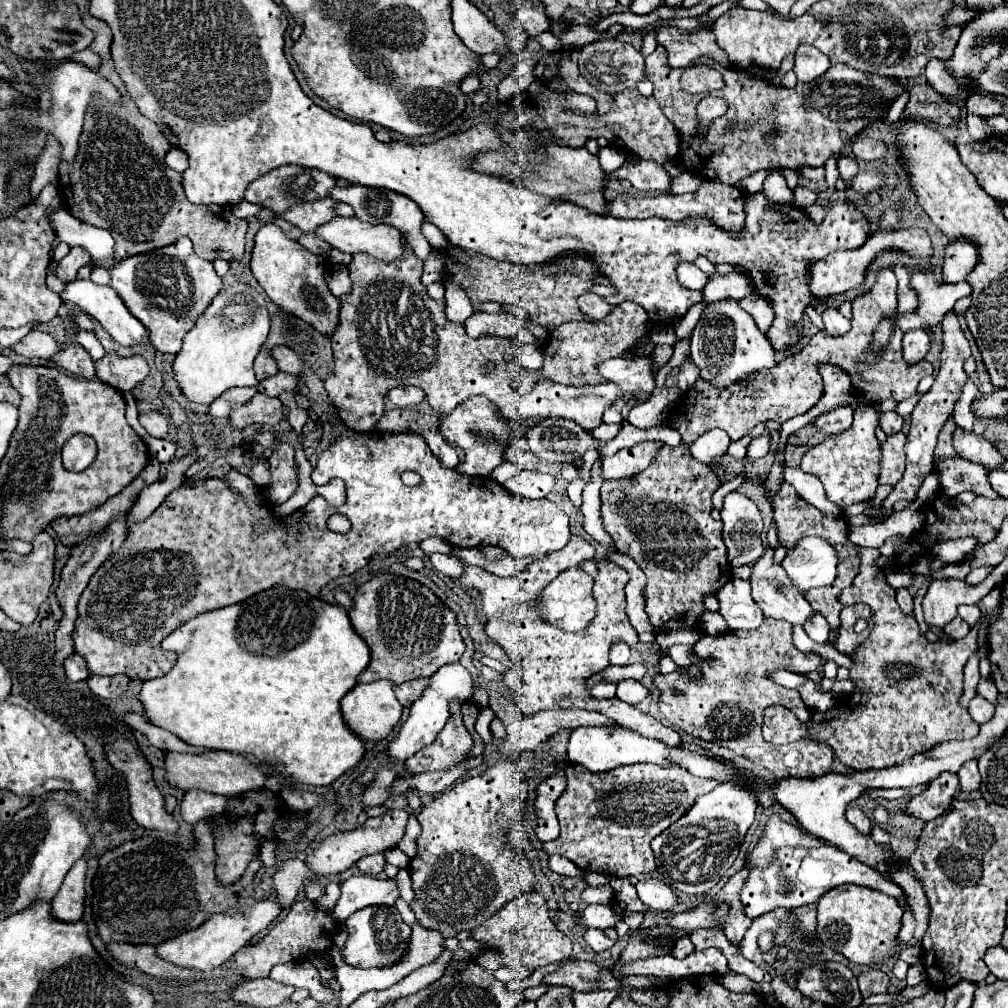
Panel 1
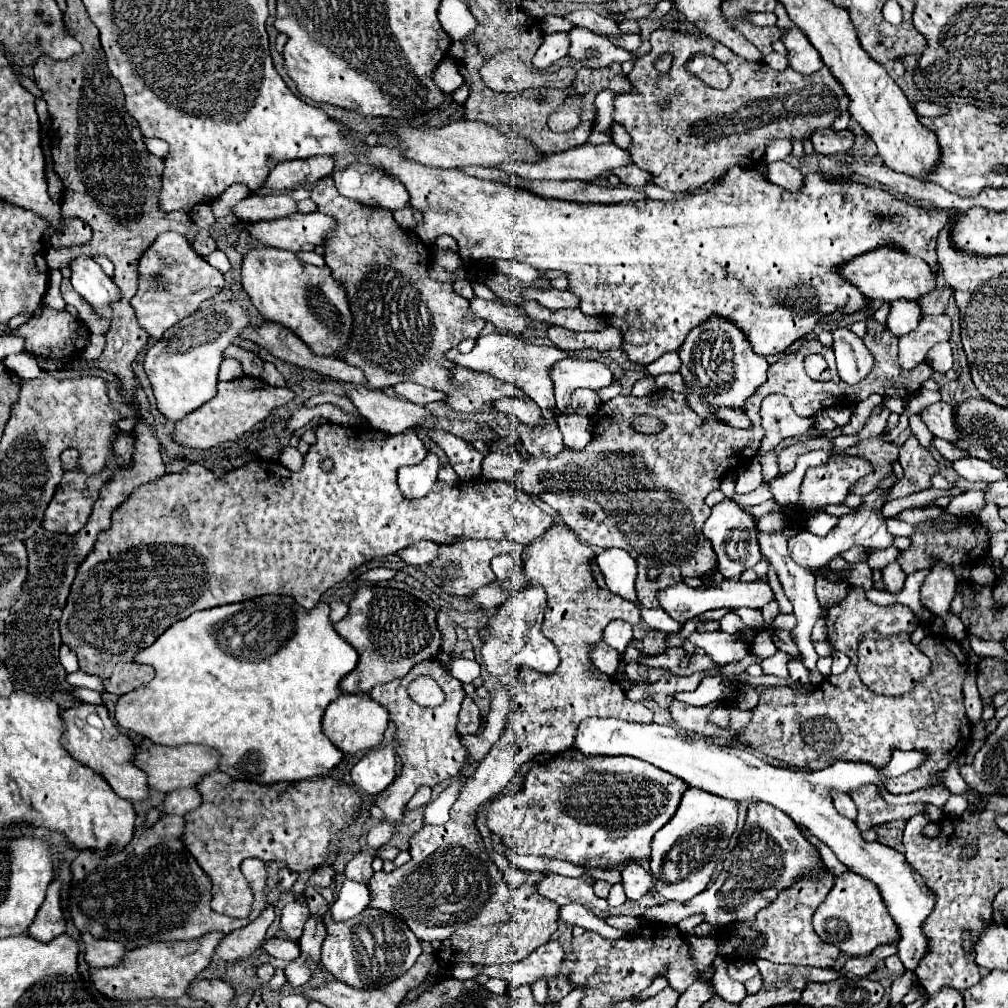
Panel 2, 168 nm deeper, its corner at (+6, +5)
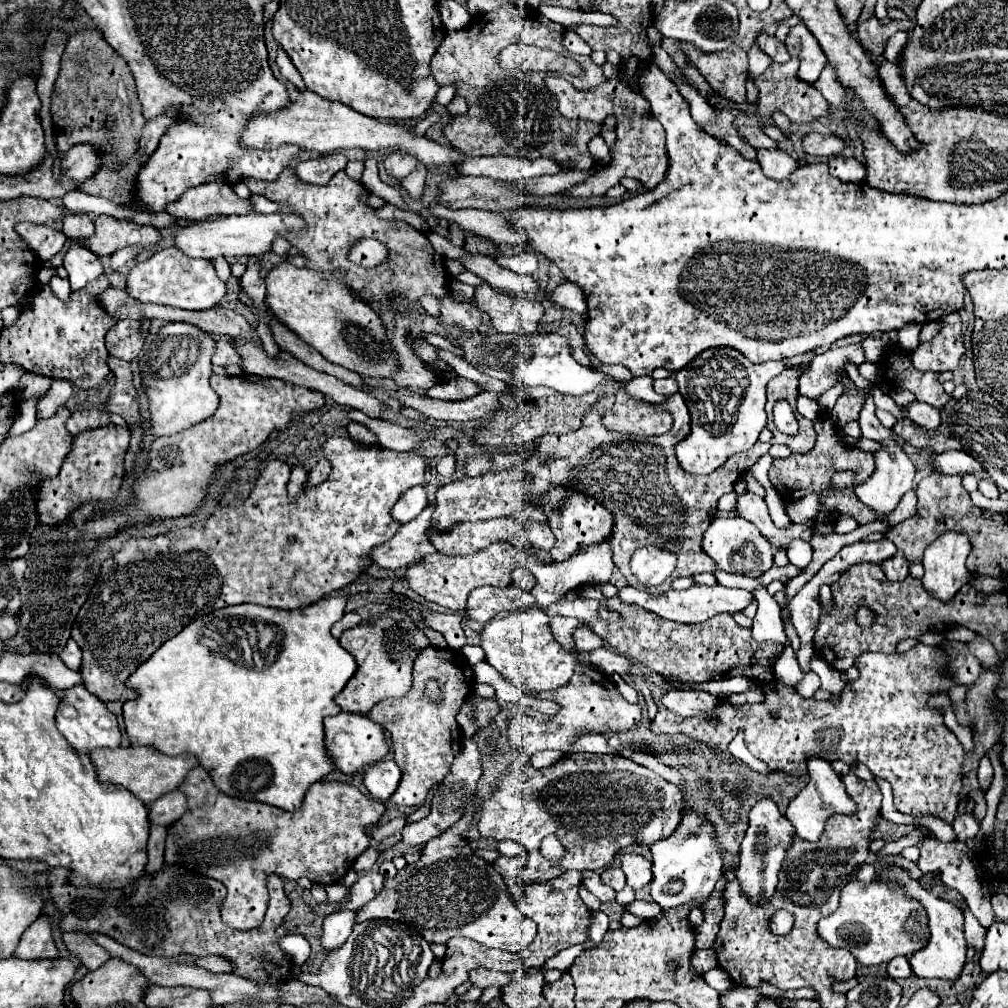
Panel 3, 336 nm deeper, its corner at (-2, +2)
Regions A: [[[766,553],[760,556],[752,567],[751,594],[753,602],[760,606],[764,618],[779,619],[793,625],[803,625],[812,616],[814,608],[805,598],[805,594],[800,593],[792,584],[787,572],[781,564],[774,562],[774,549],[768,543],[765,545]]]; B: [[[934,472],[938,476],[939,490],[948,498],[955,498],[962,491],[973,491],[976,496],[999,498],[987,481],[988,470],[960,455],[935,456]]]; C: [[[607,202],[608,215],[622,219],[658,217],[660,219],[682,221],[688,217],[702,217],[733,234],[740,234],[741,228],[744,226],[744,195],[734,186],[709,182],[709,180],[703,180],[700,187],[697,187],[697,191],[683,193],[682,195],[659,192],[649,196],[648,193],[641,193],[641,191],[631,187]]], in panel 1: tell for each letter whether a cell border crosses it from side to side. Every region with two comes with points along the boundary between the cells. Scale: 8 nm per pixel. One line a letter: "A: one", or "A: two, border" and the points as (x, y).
A: one
B: one
C: one

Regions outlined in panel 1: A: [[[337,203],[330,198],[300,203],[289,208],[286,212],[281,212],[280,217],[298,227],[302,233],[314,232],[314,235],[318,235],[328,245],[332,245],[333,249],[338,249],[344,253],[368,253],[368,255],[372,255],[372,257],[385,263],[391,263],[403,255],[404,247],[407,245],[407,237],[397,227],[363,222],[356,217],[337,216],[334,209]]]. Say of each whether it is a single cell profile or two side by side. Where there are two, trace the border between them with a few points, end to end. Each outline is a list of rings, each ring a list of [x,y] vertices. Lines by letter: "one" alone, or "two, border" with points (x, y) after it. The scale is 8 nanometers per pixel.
A: two, border (337, 217), (323, 222), (312, 231)

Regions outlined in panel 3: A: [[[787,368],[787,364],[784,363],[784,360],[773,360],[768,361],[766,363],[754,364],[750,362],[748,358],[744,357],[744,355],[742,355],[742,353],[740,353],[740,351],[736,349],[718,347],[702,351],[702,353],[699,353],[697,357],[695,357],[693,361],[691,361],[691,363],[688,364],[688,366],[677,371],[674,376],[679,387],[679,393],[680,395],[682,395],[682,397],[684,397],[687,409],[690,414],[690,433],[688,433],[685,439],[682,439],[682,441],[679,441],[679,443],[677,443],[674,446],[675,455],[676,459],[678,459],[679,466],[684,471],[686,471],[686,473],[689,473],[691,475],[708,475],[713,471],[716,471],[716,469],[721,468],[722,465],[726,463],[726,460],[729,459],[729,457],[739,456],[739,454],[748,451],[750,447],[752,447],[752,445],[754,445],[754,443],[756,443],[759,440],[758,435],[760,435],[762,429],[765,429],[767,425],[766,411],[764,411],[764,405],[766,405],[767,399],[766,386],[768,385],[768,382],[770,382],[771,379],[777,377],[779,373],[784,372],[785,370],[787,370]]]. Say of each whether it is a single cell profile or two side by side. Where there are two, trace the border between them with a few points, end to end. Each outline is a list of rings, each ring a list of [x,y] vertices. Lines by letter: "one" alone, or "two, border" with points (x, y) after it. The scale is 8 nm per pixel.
A: one

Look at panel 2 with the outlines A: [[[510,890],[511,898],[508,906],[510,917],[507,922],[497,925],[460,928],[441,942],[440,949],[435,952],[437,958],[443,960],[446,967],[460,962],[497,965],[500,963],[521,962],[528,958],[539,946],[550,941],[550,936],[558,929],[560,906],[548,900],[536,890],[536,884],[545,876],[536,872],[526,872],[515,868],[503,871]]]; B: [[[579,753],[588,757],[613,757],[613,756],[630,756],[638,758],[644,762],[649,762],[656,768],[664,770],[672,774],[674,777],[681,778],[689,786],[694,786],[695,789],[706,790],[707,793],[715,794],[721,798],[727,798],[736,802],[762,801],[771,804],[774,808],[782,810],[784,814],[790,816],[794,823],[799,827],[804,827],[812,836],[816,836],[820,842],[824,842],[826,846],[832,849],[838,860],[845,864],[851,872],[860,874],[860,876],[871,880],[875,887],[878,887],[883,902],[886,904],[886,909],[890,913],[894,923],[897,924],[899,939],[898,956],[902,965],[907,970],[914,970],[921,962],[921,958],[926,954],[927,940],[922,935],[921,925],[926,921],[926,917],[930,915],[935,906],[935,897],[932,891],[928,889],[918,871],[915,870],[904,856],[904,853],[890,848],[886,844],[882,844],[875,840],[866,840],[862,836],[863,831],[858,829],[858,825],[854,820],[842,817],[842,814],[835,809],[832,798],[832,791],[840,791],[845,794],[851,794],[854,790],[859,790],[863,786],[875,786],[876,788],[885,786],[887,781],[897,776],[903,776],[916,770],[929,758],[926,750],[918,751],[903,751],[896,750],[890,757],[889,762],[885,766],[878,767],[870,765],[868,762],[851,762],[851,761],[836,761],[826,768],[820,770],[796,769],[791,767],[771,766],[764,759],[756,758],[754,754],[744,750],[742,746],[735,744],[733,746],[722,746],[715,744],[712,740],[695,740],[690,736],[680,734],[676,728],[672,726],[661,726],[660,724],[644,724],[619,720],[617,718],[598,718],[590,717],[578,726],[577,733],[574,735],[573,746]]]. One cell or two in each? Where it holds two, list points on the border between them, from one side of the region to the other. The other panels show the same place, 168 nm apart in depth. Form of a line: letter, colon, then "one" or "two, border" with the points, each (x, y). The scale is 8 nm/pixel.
A: one
B: one

